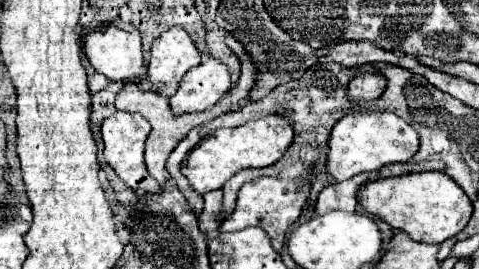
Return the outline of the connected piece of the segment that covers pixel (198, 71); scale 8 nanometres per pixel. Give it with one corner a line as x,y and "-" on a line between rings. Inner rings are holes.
205,56
203,62
191,68
175,96
171,96
171,108
175,114
207,110
231,88
231,72
227,64
213,56

